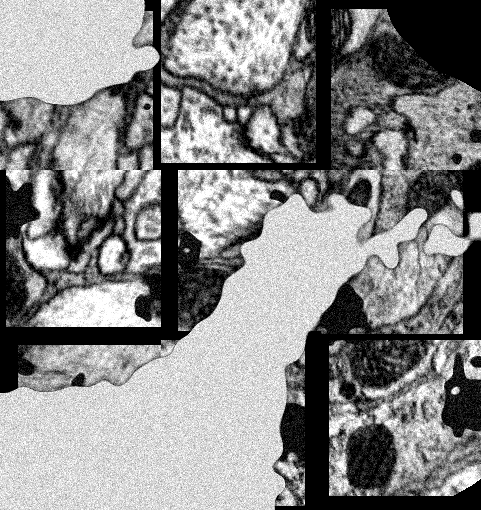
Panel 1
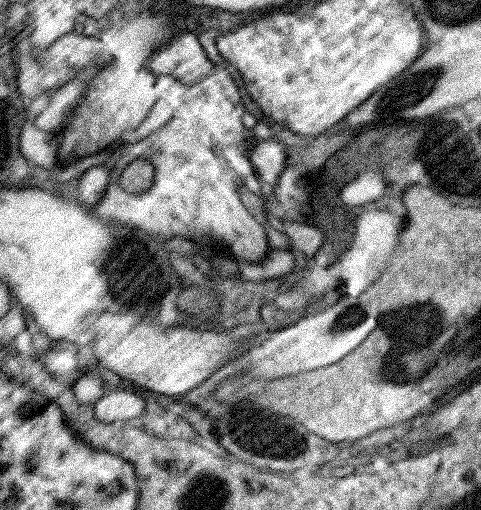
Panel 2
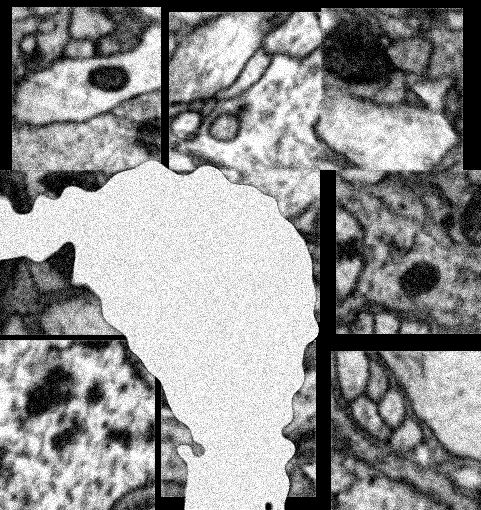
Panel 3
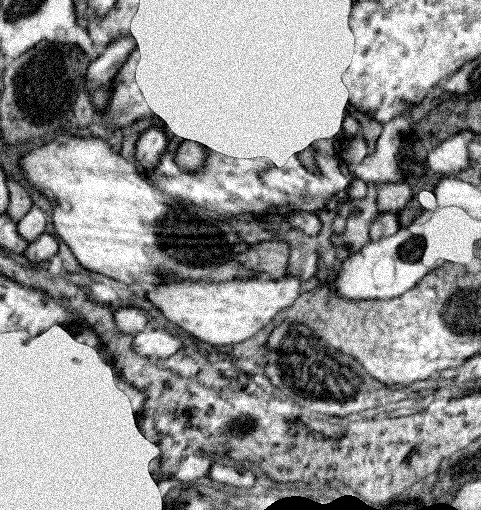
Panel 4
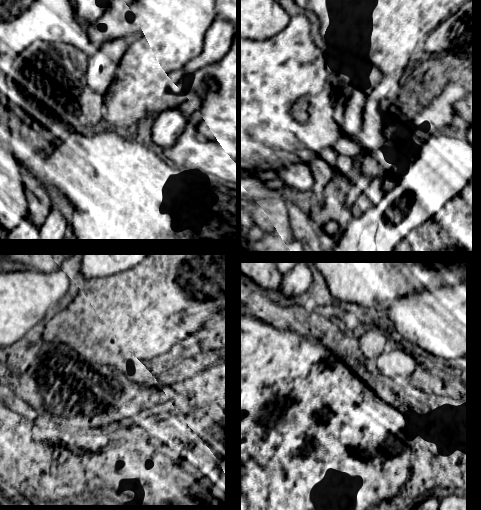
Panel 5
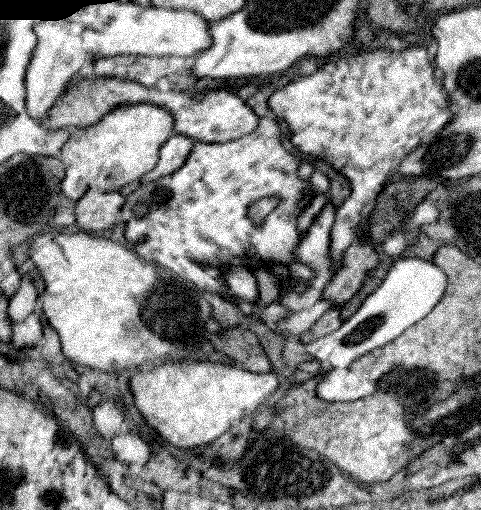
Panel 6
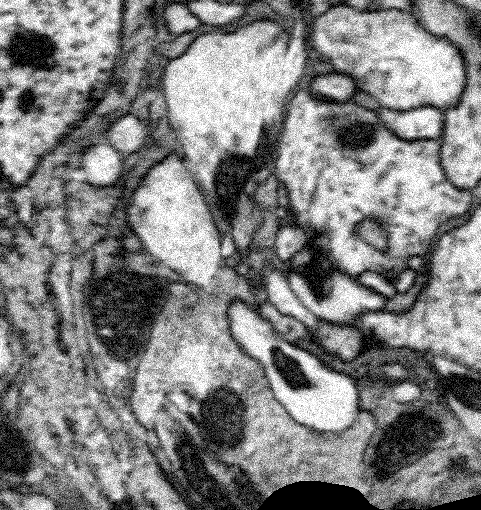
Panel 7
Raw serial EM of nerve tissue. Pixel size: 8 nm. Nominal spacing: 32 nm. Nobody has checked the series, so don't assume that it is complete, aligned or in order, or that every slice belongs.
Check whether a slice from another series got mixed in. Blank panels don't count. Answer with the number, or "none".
none

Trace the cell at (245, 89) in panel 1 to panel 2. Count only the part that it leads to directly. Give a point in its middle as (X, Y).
(305, 72)

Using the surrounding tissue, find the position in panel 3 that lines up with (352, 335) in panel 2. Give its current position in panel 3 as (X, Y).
(105, 98)

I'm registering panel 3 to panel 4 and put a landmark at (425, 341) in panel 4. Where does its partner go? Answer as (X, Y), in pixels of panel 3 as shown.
(119, 161)

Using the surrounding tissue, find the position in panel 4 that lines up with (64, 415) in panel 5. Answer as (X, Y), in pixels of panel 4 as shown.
(304, 394)

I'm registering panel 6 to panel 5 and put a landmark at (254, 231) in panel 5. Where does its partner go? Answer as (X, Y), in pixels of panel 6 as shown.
(210, 322)

